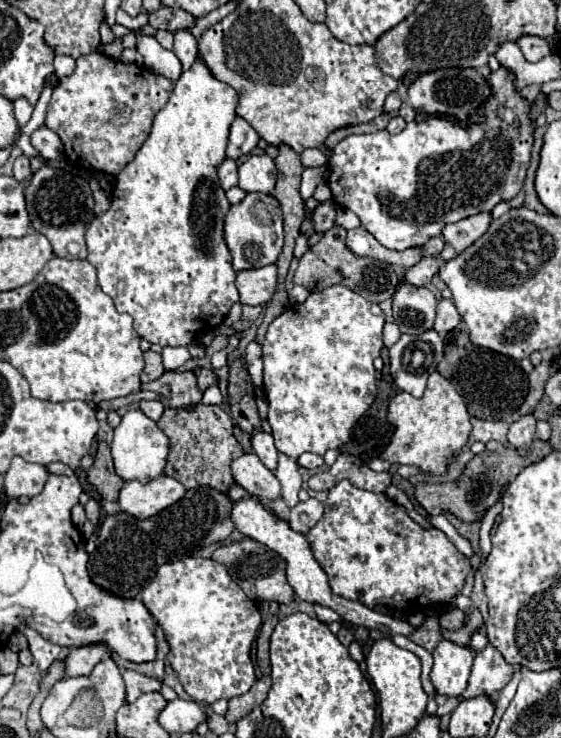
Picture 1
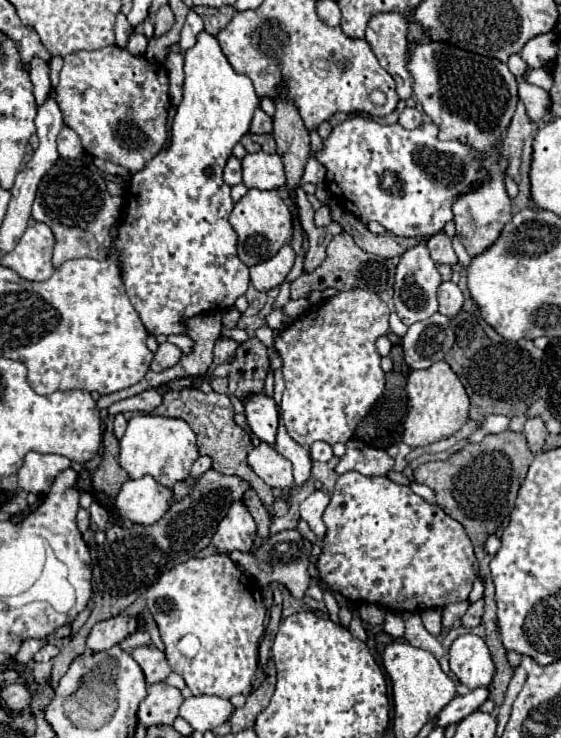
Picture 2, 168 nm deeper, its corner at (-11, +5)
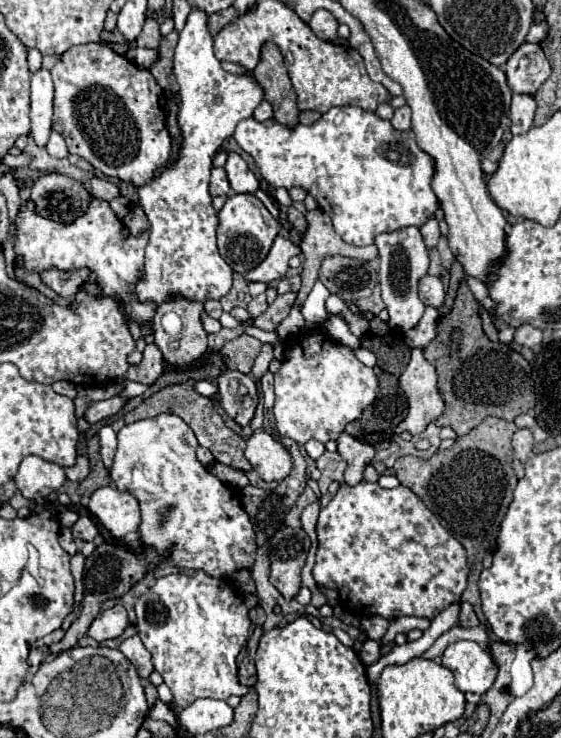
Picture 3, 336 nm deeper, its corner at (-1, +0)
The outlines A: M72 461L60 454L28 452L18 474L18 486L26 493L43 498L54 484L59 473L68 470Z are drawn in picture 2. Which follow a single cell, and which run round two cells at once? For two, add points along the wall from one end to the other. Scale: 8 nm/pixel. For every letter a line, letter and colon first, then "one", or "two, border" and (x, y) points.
A: one

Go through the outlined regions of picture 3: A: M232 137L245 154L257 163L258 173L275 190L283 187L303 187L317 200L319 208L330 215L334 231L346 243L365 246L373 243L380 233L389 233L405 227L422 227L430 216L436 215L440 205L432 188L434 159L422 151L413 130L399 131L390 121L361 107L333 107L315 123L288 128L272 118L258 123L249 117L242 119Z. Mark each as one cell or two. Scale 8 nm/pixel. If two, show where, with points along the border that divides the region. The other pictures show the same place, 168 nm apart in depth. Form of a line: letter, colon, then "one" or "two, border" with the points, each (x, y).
A: one

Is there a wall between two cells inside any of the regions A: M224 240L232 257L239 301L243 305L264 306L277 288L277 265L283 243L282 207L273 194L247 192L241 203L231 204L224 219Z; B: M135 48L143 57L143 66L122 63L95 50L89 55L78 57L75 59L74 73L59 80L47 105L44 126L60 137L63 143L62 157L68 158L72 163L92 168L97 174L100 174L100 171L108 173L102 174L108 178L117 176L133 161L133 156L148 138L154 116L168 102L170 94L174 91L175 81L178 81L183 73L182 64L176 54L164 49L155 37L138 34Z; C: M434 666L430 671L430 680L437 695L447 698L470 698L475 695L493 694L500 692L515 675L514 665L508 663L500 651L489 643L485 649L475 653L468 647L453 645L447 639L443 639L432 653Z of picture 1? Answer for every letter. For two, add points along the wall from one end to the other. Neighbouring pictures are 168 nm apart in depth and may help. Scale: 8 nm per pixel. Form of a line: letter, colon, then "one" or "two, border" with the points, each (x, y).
A: two, border (274, 264), (247, 268), (237, 272)
B: two, border (143, 66), (145, 65), (150, 70), (166, 76), (174, 82)
C: two, border (476, 653), (472, 661), (467, 684), (458, 696)

